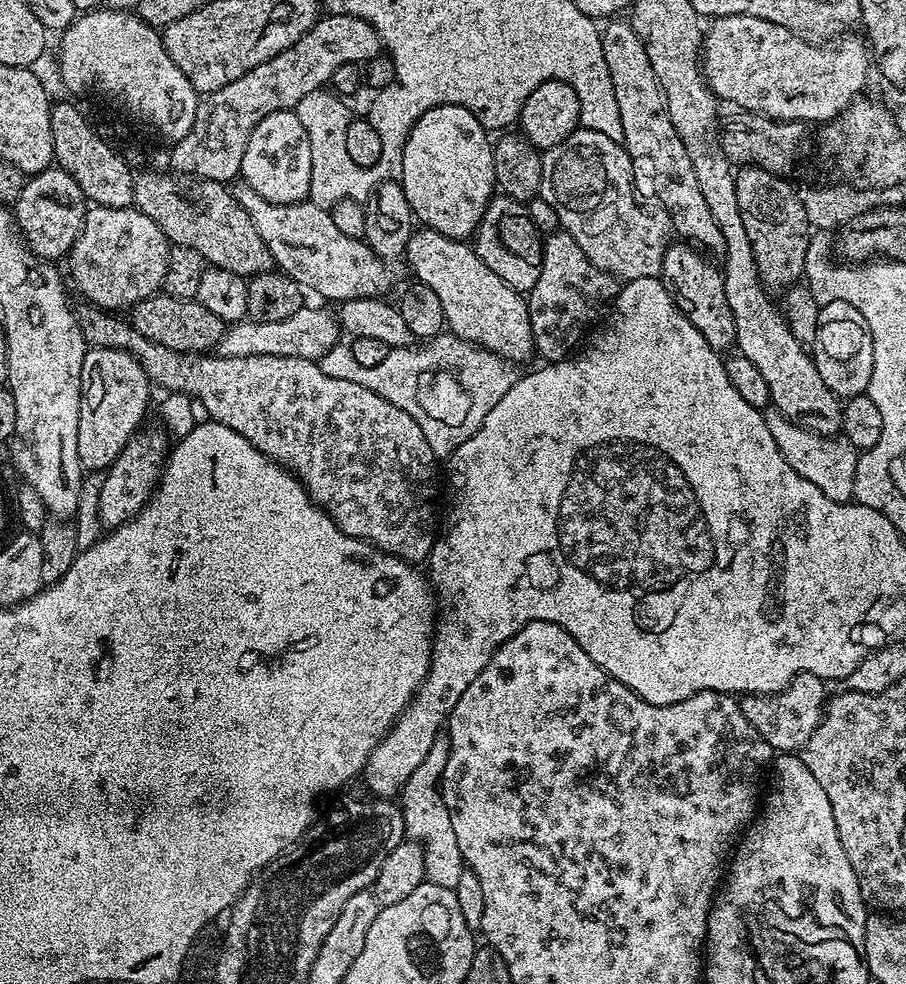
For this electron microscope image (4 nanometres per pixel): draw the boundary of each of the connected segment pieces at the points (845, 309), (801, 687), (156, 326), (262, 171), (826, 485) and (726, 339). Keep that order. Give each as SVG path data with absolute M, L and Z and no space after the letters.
M831 300L823 305L822 320L816 340L810 345L810 355L816 361L816 369L837 398L865 395L874 370L874 346L862 314L858 314L850 302Z
M798 674L781 692L772 692L768 696L745 695L740 700L742 714L762 738L780 754L796 754L810 742L810 738L820 725L824 717L826 701L830 692L827 692L826 682L814 674Z
M167 294L147 296L145 300L133 304L130 323L138 334L142 334L142 338L150 338L150 342L158 342L158 346L166 346L175 352L189 354L211 353L226 331L225 320L218 318L218 314L211 310L206 310L206 306L199 304L196 299L179 300Z
M295 111L275 112L254 126L250 142L246 142L246 154L242 154L240 176L246 187L266 202L298 204L309 199L310 143Z
M771 406L765 409L764 421L778 445L779 452L800 477L813 482L814 486L822 490L822 494L834 501L849 503L853 499L854 478L860 452L846 437L842 434L834 437L822 436L808 431L800 424L786 419L777 408Z
M673 242L668 245L664 259L662 279L670 286L670 291L680 308L680 313L688 319L706 338L706 342L714 351L727 353L736 343L736 327L734 314L730 310L730 302L726 302L726 286L719 267L712 264L705 253L695 249L687 242Z

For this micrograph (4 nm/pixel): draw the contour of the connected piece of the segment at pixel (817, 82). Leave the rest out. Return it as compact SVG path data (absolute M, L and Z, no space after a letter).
M718 16L704 32L702 67L704 80L717 101L775 120L824 120L840 117L868 84L870 48L856 34L844 34L835 42L803 40L786 26L774 26L766 18Z

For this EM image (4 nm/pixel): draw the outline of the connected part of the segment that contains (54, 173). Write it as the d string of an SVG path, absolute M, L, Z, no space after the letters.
M59 166L29 175L14 205L16 226L20 229L28 249L44 260L60 262L71 252L84 225L90 202L82 194L82 186Z

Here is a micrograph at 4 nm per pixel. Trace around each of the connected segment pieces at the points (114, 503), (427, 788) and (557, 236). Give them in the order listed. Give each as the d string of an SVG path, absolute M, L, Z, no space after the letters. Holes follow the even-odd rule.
M138 430L126 442L118 458L103 473L101 493L98 495L97 518L105 529L111 530L135 518L151 500L160 473L166 463L165 437L156 432ZM164 439L164 440L163 440Z
M441 734L437 736L434 746L430 746L430 754L426 754L426 759L423 760L422 766L418 766L418 770L414 770L414 774L410 774L398 803L404 809L404 831L407 839L415 840L417 844L422 845L424 848L424 861L426 862L425 881L434 886L446 886L454 890L458 886L458 878L461 877L462 872L466 869L466 865L462 858L462 850L458 850L458 838L454 835L454 826L450 823L450 810L446 810L446 802L441 789L438 787L444 774L444 767L448 761L449 750L450 738L448 735Z
M557 230L545 235L543 241L542 270L526 299L535 355L541 356L541 361L555 362L565 359L585 339L589 329L615 301L622 284L617 277L594 266L570 233Z

